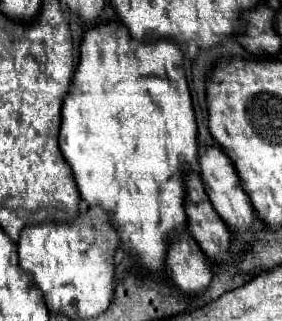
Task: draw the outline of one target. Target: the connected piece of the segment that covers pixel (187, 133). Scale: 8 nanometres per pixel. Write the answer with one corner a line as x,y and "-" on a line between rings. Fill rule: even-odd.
108,22
108,24
98,24
90,30
86,30
82,46
80,46
80,64
76,68
74,80
70,84
70,90
66,94
64,100
64,108
62,108
62,130
60,130
60,150
66,158
66,162
70,164
70,168
74,170
74,178
80,190
82,200
88,206
100,204
108,214
110,214
110,222
114,224
114,228
122,230
122,244
126,248
130,248
132,254
136,254
140,258
140,262
148,268
148,270
162,270
164,268
164,260
166,260
166,246
168,246
168,238
172,232
178,232
180,228
184,228
186,224
186,212
182,206
184,200
184,170
186,166
194,164
198,160
198,142
196,142
196,120
194,120
194,108
192,108
192,98
186,78
184,78
182,70
182,50
178,44
174,44
172,40
154,40
154,42
138,42
128,34
128,28
120,22

